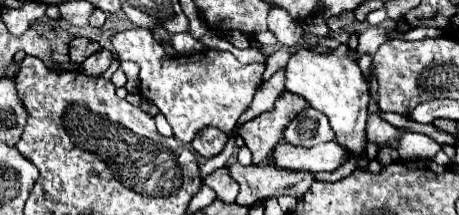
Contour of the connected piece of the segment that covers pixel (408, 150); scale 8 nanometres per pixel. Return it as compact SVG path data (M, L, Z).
M406 132L406 134L402 134L402 138L398 142L400 160L426 160L426 158L430 160L436 156L438 150L442 150L440 144L424 134Z

